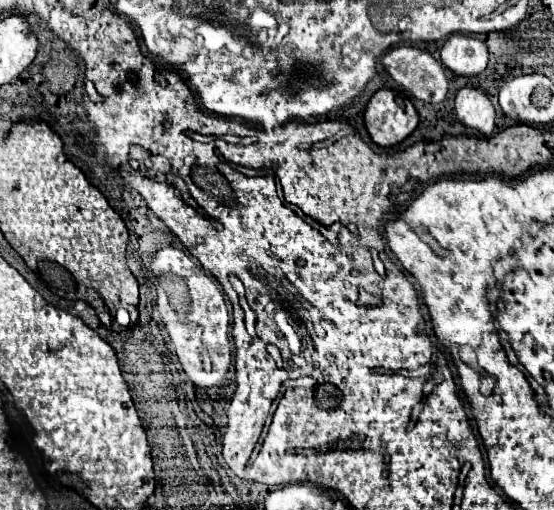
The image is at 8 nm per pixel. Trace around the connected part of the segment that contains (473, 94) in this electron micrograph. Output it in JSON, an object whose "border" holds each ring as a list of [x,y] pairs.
{"border":[[[472,87],[460,89],[456,93],[454,109],[456,109],[458,121],[464,127],[476,131],[482,137],[490,137],[492,135],[496,113],[494,113],[492,103],[488,101],[488,97],[482,91],[472,89]]]}

